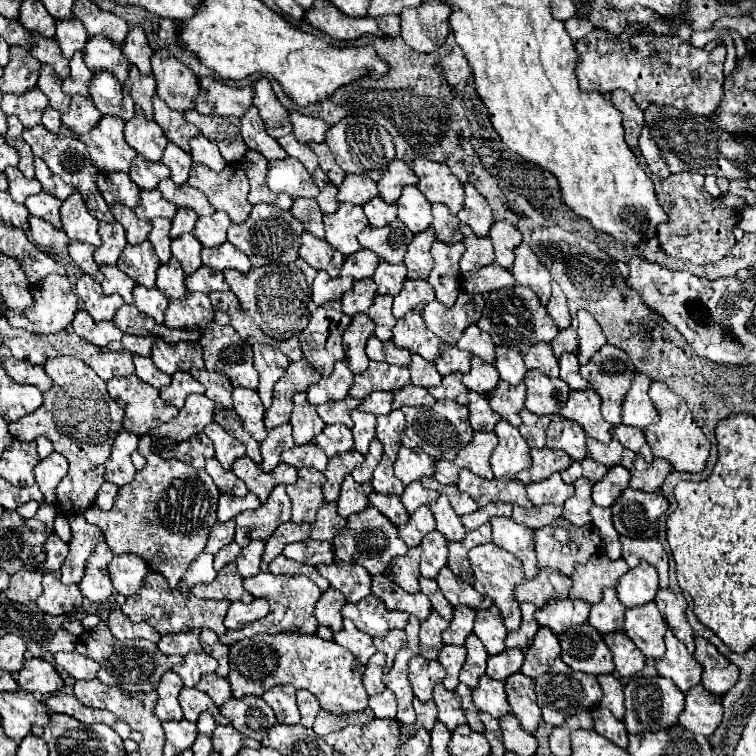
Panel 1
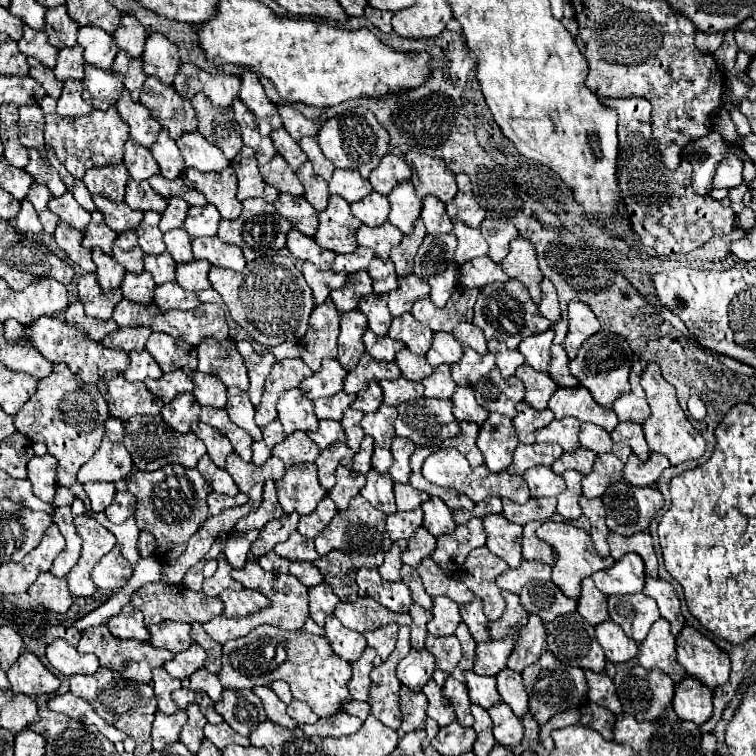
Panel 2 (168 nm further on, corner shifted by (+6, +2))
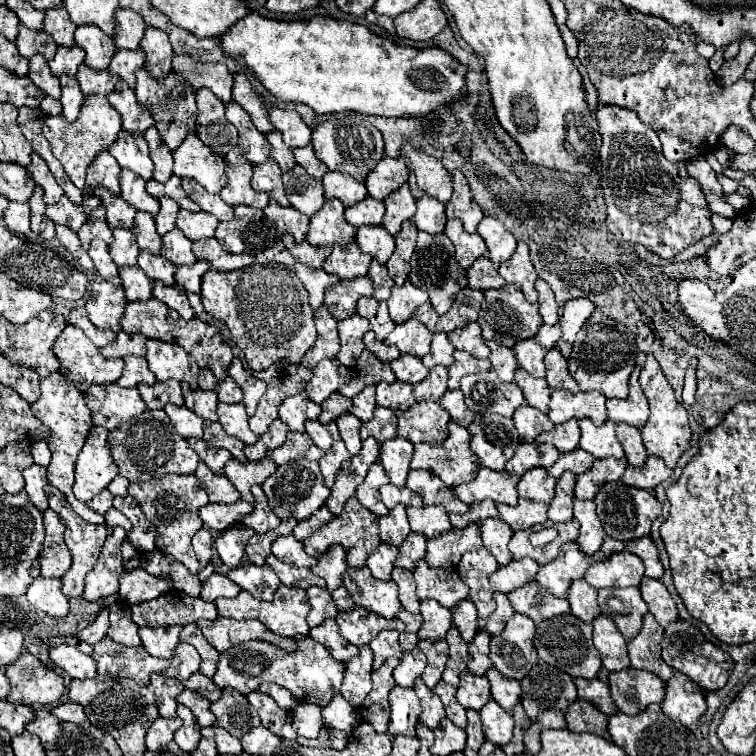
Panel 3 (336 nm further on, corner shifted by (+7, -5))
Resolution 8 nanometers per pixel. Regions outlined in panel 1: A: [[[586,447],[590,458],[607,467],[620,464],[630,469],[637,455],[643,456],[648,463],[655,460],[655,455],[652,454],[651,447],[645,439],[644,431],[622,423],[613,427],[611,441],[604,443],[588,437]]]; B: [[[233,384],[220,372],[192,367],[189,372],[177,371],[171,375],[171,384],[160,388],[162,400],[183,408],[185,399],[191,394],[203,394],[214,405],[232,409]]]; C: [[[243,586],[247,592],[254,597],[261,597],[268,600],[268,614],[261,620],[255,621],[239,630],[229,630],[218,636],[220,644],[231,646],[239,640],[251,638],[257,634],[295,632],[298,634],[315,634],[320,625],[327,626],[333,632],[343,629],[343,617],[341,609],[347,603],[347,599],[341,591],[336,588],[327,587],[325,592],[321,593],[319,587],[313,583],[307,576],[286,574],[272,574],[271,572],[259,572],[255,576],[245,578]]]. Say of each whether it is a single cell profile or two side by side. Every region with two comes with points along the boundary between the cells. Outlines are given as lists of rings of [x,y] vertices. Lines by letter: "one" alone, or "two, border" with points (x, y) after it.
A: two, border (612, 439), (615, 438), (638, 454)
B: two, border (188, 373), (203, 386), (204, 394)
C: two, border (321, 593), (314, 604), (313, 610), (319, 625)

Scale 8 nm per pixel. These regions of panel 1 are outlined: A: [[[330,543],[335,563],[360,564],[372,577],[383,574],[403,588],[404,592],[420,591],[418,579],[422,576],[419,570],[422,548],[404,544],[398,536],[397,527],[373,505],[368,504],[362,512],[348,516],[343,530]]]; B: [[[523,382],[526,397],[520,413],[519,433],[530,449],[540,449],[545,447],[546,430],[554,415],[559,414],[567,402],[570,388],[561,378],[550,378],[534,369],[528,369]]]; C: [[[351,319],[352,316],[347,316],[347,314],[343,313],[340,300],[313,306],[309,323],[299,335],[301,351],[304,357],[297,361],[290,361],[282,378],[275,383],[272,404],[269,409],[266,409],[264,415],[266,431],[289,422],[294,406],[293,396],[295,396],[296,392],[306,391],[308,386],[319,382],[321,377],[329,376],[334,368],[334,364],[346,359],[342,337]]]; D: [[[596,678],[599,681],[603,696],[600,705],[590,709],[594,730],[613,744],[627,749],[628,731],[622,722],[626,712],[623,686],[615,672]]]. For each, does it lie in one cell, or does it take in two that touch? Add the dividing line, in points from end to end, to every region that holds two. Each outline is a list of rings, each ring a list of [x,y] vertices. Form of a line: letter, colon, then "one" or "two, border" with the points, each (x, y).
A: two, border (409, 547), (403, 555), (396, 556), (384, 568), (383, 573)
B: two, border (523, 407), (535, 413), (553, 415)
C: two, border (304, 356), (312, 367), (322, 376)
D: two, border (600, 705), (606, 707), (621, 721)

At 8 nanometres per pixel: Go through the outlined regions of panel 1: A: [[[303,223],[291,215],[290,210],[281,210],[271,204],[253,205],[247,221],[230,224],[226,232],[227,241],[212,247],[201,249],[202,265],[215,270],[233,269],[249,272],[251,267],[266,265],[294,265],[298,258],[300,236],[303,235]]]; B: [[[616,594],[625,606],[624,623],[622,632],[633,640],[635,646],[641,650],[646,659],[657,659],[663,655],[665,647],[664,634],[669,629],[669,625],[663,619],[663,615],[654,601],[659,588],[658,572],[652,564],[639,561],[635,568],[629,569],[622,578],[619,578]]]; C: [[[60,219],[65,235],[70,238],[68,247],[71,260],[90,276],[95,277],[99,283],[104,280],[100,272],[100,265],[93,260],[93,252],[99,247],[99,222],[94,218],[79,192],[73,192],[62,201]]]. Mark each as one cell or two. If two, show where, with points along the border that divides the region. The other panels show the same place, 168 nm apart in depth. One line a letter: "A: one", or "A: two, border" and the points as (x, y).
A: two, border (227, 241), (241, 251), (252, 266)
B: two, border (653, 601), (639, 605), (626, 609)
C: two, border (70, 240), (76, 239), (96, 246)

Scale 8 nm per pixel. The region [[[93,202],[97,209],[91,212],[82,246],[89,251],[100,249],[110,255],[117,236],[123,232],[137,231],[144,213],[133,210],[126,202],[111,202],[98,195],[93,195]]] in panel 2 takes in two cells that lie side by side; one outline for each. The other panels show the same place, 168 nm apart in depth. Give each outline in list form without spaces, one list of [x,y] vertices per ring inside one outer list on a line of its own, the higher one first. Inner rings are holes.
[[[93,195],[93,202],[97,210],[103,214],[107,226],[119,235],[123,232],[137,231],[137,226],[141,223],[144,213],[133,210],[126,202],[111,202],[105,197]]]
[[[100,210],[91,212],[91,219],[84,233],[82,246],[92,251],[100,249],[101,252],[110,255],[117,234],[107,226],[105,218]]]

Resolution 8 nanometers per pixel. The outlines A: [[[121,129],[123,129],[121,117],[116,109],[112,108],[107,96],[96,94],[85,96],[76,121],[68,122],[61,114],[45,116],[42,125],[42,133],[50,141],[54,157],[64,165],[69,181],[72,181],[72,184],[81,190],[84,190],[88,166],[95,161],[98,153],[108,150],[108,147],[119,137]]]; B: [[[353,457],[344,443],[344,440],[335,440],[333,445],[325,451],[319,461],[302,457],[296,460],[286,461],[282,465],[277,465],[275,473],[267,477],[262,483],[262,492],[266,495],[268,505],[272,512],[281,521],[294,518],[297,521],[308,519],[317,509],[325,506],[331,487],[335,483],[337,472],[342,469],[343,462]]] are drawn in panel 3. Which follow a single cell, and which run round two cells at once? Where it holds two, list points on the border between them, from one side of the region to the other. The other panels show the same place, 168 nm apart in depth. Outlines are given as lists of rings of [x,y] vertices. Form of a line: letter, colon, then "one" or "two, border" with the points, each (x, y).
A: one
B: two, border (318, 461), (323, 482), (330, 488)

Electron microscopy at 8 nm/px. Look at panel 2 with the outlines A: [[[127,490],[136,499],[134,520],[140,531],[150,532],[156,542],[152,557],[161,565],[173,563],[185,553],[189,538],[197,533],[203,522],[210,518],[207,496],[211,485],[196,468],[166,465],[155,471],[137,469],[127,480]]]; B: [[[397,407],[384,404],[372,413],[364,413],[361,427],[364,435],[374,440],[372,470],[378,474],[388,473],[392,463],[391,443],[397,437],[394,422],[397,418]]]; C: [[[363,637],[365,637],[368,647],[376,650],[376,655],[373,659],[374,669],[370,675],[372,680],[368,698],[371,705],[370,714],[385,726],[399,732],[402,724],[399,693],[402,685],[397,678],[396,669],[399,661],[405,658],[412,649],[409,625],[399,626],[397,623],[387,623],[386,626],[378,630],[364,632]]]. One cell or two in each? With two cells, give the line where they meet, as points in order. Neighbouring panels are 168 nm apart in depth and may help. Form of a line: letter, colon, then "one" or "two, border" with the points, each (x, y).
A: one
B: one
C: two, border (400, 626), (397, 629), (396, 642), (392, 652), (374, 667)

